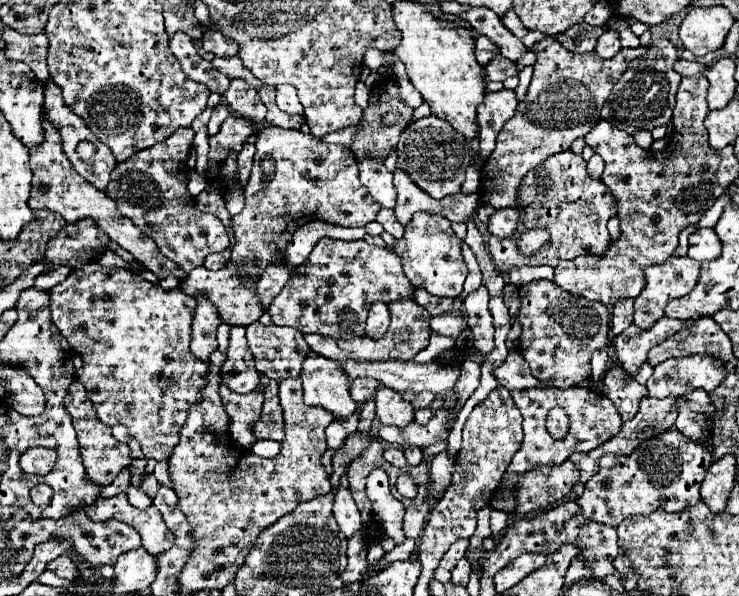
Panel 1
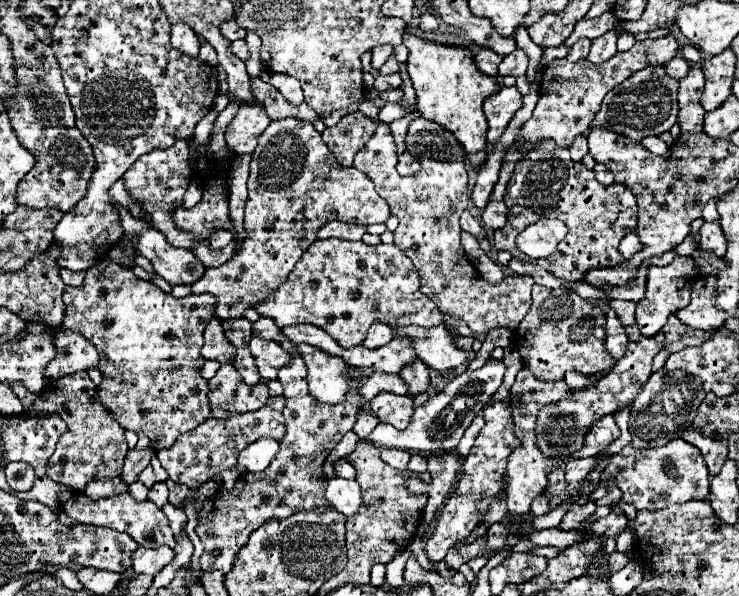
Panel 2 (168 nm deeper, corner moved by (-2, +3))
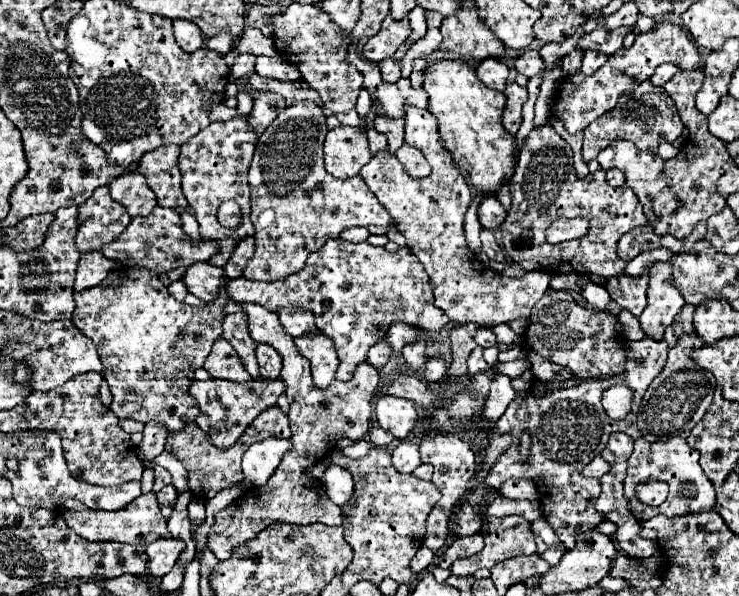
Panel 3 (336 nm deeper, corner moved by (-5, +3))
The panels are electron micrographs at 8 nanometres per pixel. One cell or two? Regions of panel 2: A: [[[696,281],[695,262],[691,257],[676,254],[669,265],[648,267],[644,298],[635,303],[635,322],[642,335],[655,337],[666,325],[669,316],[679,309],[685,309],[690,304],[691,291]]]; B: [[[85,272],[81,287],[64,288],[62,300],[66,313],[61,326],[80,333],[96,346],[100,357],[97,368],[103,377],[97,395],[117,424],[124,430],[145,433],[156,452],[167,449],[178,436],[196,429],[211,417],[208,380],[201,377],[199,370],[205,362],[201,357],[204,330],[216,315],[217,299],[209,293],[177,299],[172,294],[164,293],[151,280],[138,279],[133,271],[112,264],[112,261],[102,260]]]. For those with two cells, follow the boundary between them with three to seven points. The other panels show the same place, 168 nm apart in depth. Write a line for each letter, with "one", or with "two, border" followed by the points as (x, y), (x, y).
A: one
B: one

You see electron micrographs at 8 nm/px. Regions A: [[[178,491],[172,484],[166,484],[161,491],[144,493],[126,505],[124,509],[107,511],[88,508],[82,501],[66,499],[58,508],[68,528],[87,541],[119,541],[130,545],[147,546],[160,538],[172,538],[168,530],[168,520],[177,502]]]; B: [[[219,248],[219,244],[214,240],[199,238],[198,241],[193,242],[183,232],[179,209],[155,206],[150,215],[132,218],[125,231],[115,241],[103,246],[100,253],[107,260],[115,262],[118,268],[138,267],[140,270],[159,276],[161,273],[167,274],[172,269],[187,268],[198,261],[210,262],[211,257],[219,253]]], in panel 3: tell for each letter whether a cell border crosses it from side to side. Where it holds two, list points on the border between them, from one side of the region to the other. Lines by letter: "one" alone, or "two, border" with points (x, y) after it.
A: two, border (156, 493), (160, 513), (167, 520)
B: one

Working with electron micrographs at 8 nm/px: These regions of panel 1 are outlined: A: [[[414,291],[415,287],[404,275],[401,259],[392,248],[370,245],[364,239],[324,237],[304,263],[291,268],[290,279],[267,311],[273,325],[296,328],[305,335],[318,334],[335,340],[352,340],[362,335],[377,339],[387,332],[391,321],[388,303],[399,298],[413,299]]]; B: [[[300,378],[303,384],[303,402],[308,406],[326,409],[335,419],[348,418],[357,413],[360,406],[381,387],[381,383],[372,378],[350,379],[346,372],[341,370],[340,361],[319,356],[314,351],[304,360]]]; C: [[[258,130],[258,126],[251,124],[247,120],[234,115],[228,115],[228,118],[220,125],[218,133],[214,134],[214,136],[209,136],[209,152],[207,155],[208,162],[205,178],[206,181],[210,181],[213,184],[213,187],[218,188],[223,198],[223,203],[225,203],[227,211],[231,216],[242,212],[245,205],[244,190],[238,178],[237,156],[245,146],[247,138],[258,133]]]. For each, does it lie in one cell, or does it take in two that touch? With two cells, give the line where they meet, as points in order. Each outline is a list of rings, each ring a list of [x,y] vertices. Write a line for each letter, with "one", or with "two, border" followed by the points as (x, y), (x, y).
A: two, border (387, 305), (381, 300), (376, 300), (368, 308), (364, 325), (365, 334)
B: two, border (351, 379), (348, 387), (349, 395), (361, 404)
C: one

